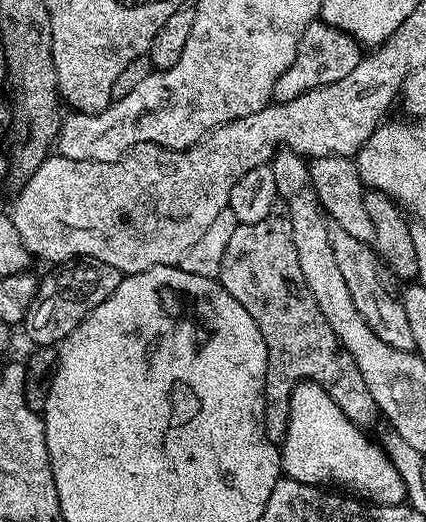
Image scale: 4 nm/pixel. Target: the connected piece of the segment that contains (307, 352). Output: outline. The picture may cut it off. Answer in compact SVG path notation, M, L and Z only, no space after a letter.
M270 216L259 220L259 224L239 224L235 228L235 232L228 241L226 251L223 252L221 273L219 281L223 288L227 288L227 292L231 292L231 296L235 296L235 300L239 300L239 304L243 304L243 308L247 308L247 312L251 312L251 320L255 320L255 324L259 324L259 332L263 332L263 344L267 344L267 380L265 381L265 411L263 412L263 420L265 421L265 431L272 442L280 443L287 432L287 424L289 423L289 397L294 388L300 382L314 382L325 389L331 396L331 400L335 400L335 404L339 404L341 411L352 420L352 422L362 428L369 428L376 418L379 418L379 411L375 400L371 400L371 392L367 392L367 384L363 380L363 372L359 372L359 364L355 364L355 360L345 347L341 345L341 341L335 336L335 332L331 332L331 324L327 324L327 320L323 316L323 312L319 312L319 304L315 304L315 296L311 296L311 288L307 288L307 284L303 280L303 272L299 272L299 256L295 248L295 240L291 240L291 224L288 217Z

